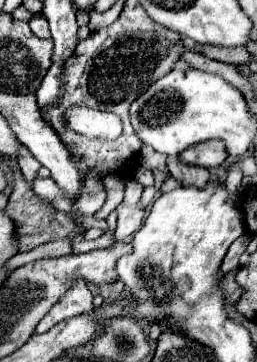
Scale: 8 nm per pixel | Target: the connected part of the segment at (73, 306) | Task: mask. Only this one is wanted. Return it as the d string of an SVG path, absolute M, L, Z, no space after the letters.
M84 280L72 282L72 286L64 292L64 296L56 302L56 306L50 308L50 312L40 320L40 326L36 328L38 334L48 332L52 326L62 322L64 318L72 318L78 314L84 314L86 310L92 310L92 292L88 292L88 284Z

